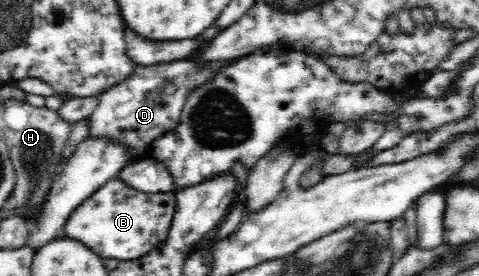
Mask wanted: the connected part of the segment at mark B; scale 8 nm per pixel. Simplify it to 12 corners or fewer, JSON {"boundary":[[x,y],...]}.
{"boundary":[[106,182],[72,212],[64,236],[116,260],[168,234],[176,193]]}

